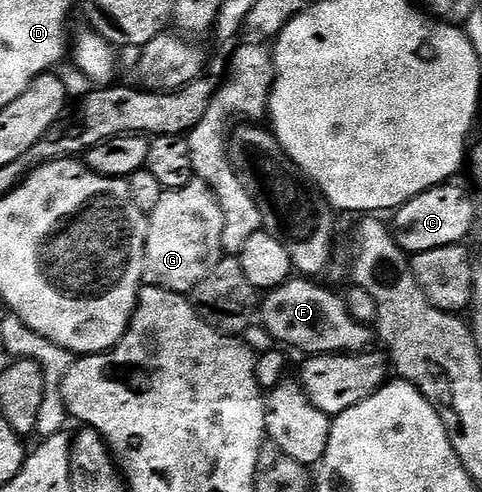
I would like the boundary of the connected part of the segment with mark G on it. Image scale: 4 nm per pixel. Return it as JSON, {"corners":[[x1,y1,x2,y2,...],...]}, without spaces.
{"corners":[[194,178,187,186,183,186,179,190,166,190,159,198,155,210,148,213,147,219,149,229,147,230,147,246,145,247,144,283,150,288,162,288,163,290,171,290,182,294,192,293,193,288,199,286,199,282,203,282,203,278,207,278,207,274,211,274,211,270,215,270,215,266,223,258,223,210,219,210,219,202,215,198,215,194,202,180]]}

